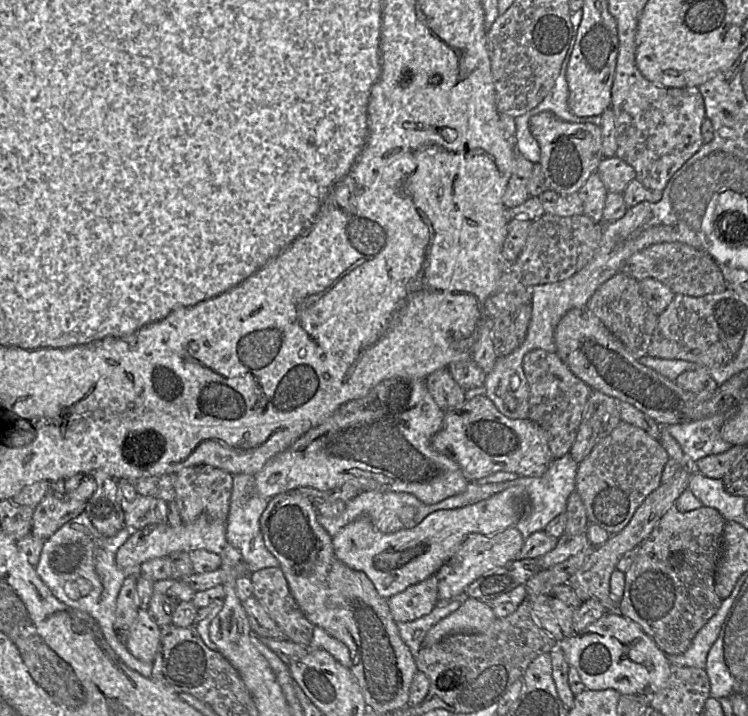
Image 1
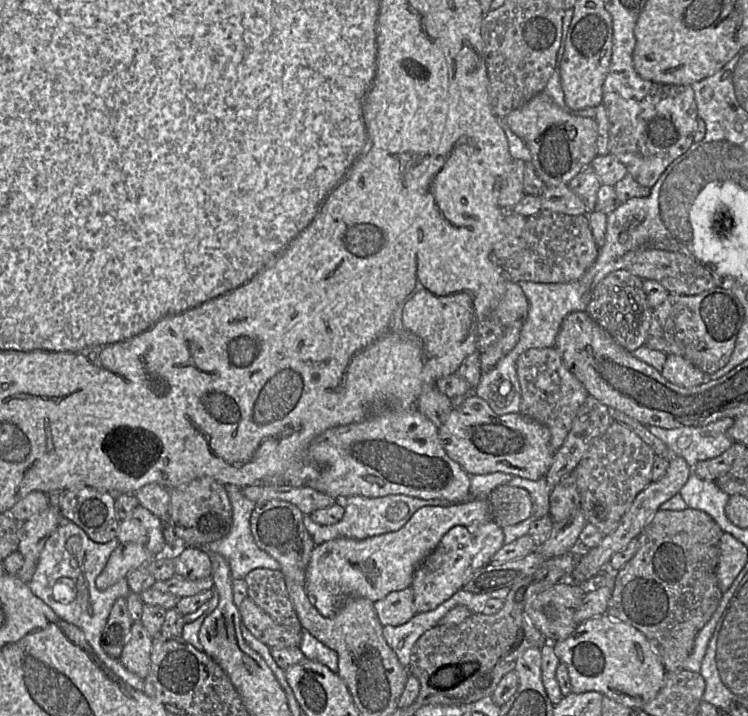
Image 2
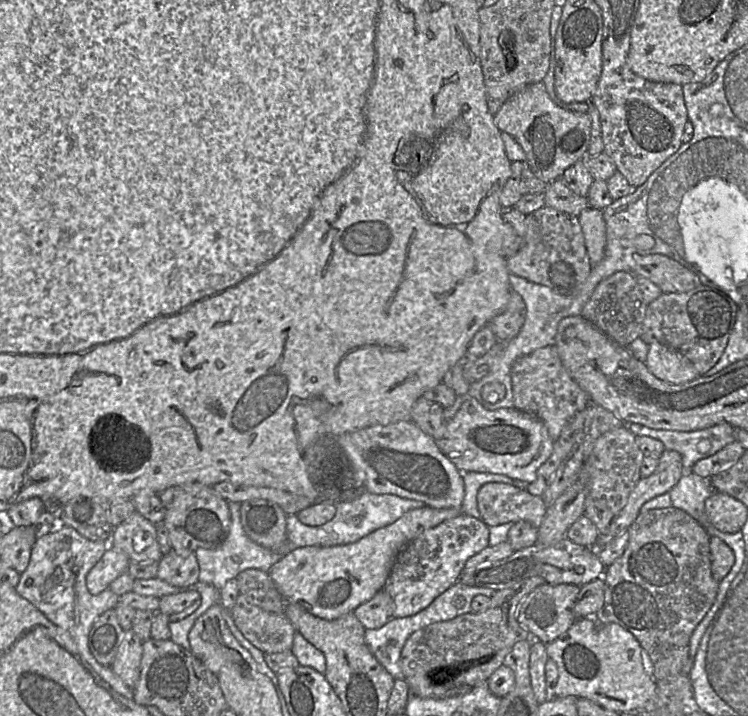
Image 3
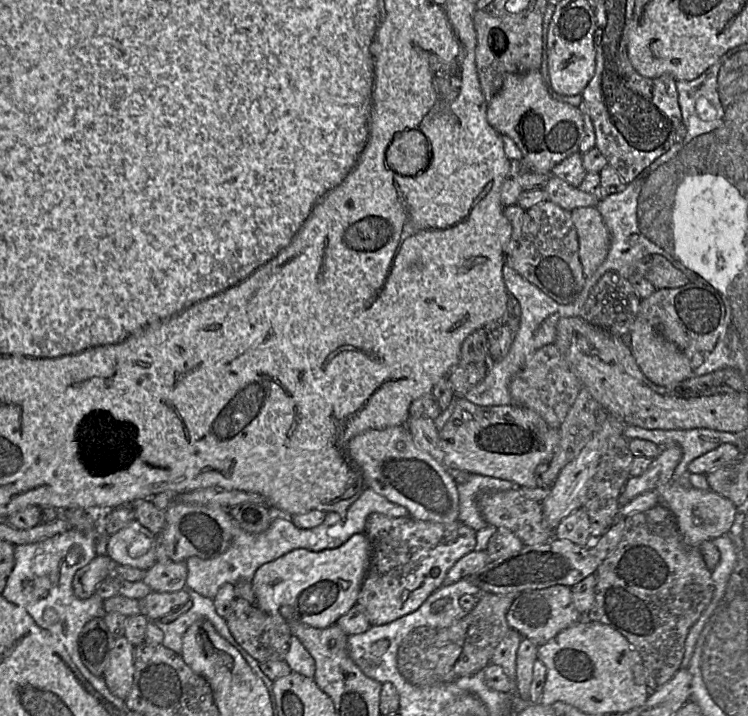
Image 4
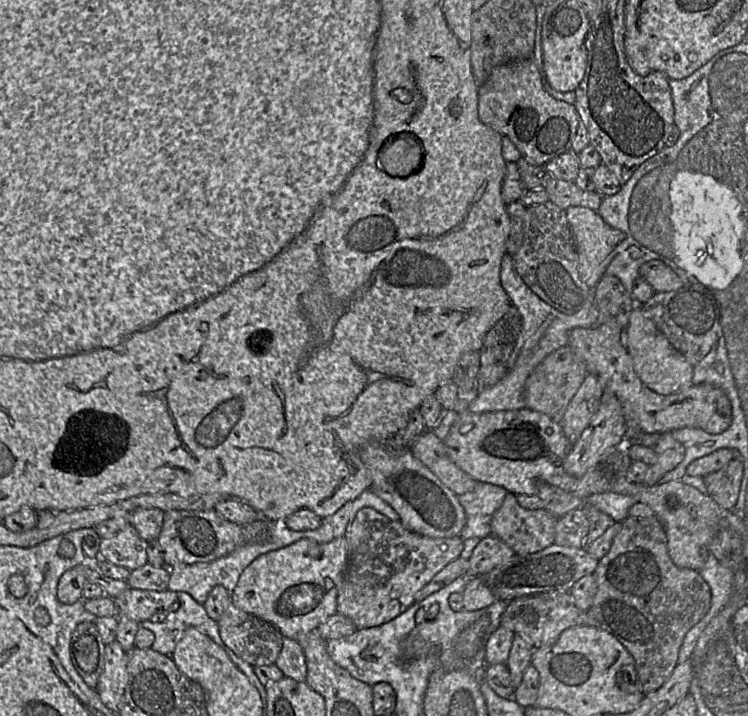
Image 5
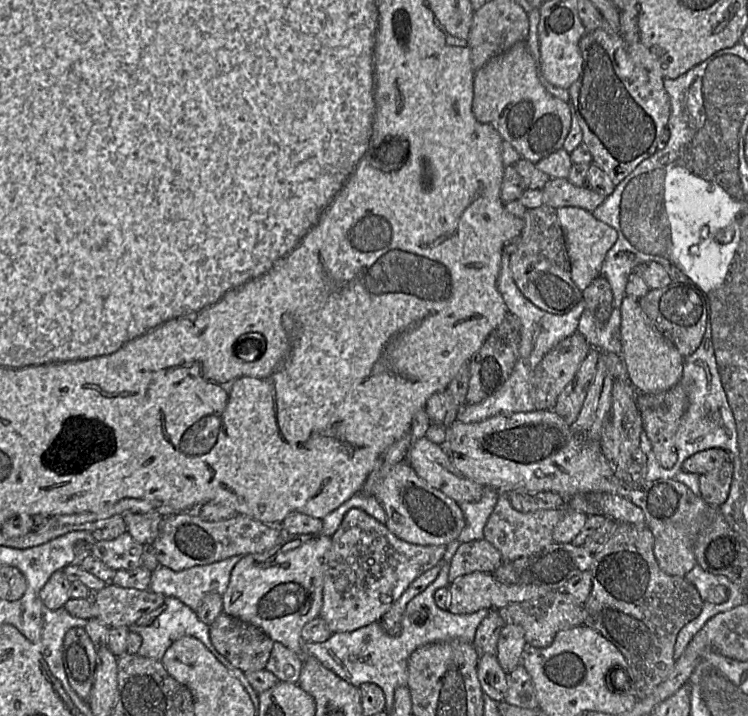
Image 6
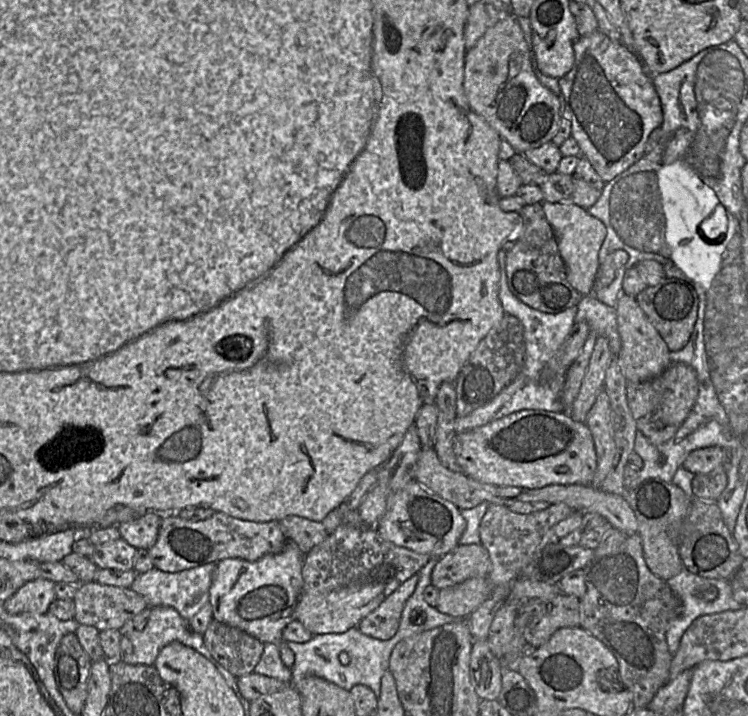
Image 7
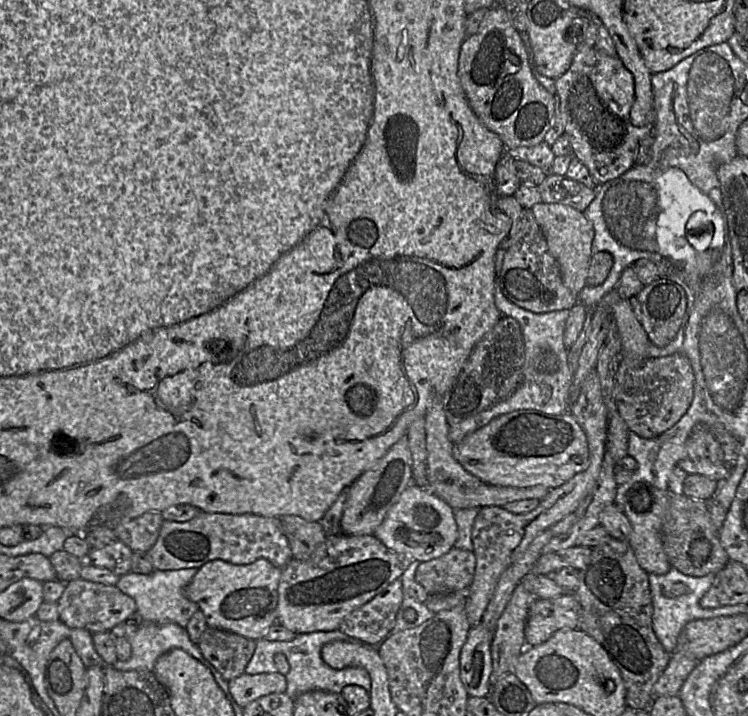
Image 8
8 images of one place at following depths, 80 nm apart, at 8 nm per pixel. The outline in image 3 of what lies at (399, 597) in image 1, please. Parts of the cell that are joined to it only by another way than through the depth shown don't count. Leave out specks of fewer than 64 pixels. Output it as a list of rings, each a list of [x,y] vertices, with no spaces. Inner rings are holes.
[[[382,589],[372,599],[356,607],[353,613],[366,629],[374,629],[394,618],[394,608],[393,598]]]

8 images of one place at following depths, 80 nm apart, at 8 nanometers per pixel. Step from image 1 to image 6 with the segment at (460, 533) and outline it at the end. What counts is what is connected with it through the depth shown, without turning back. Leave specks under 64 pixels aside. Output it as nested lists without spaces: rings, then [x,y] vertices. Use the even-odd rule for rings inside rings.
[[[300,535],[285,538],[274,548],[244,556],[233,568],[229,585],[222,594],[223,612],[251,623],[263,630],[274,642],[302,655],[303,627],[319,617],[323,605],[322,561],[331,546],[329,536]]]

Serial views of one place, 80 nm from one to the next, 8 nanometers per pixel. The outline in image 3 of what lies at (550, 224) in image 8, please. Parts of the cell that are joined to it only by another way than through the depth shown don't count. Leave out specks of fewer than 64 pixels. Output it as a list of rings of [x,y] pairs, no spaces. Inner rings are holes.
[[[588,207],[578,216],[592,266],[599,263],[606,248],[606,222],[601,209]]]

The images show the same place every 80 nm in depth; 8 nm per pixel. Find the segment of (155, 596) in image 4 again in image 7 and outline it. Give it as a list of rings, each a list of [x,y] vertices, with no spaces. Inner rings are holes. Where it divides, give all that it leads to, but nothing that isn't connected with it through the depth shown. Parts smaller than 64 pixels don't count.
[[[94,581],[78,584],[73,602],[73,619],[80,625],[93,626],[100,632],[108,629],[120,630],[126,622],[149,607],[146,600],[130,588],[104,585]]]

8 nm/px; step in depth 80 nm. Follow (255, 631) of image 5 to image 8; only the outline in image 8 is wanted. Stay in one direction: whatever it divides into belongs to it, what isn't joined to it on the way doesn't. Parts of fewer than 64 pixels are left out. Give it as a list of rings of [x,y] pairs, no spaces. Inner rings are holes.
[[[207,626],[197,644],[204,659],[224,679],[230,681],[245,673],[246,666],[255,652],[257,641]]]

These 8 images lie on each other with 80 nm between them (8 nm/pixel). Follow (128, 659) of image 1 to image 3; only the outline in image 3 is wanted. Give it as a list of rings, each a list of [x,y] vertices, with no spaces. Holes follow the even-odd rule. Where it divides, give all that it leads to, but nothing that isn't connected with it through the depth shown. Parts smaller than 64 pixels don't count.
[[[51,522],[42,523],[44,530],[32,548],[29,564],[21,573],[15,590],[40,610],[53,624],[68,630],[78,646],[83,660],[102,675],[117,692],[127,698],[132,698],[134,688],[129,688],[112,671],[110,666],[100,665],[88,646],[89,632],[94,621],[106,611],[115,608],[120,597],[109,589],[92,595],[86,586],[87,574],[99,562],[104,553],[111,548],[110,543],[91,541],[72,527],[58,523],[54,523],[51,527],[48,523]]]

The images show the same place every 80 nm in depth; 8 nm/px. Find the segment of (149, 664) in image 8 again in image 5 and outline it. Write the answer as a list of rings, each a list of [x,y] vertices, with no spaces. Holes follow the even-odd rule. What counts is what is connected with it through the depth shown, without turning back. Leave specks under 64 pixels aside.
[[[177,592],[179,608],[174,612],[162,612],[140,623],[140,626],[152,631],[155,640],[150,647],[163,655],[171,656],[176,644],[188,628],[195,628],[210,637],[216,644],[225,647],[217,621],[212,620],[203,604],[195,601],[186,592]]]

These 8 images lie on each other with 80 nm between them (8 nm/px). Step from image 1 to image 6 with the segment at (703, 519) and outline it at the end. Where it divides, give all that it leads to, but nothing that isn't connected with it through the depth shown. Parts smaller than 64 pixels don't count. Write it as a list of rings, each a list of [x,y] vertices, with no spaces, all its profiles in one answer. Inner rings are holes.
[[[618,523],[609,541],[594,554],[589,570],[592,590],[584,604],[584,625],[598,631],[623,654],[629,671],[629,679],[625,678],[625,683],[638,700],[643,700],[664,682],[674,668],[677,636],[684,626],[700,615],[704,600],[685,577],[671,576],[661,570],[654,555],[654,536],[647,525]]]

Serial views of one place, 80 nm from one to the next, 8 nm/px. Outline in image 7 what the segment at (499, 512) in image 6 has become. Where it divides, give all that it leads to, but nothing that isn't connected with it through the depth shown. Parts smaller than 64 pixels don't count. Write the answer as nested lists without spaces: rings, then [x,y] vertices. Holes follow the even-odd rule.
[[[552,503],[549,507],[533,513],[521,514],[510,510],[508,506],[491,504],[483,516],[480,526],[480,543],[488,550],[491,569],[486,576],[494,587],[505,585],[519,577],[521,570],[545,547],[556,541],[555,525],[567,518],[574,510],[565,503]]]

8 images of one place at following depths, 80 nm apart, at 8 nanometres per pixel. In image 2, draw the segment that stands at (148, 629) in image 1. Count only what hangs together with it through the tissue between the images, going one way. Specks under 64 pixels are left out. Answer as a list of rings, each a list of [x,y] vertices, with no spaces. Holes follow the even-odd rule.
[[[135,621],[128,642],[119,657],[123,666],[131,673],[144,679],[151,668],[153,640],[143,624]]]

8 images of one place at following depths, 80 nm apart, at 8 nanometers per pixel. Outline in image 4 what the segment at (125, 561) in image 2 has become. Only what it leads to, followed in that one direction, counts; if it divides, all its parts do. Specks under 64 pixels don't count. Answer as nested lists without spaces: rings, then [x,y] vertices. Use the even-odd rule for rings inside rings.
[[[97,555],[88,565],[76,571],[72,580],[74,595],[79,599],[92,597],[98,585],[113,576],[116,565],[108,555]]]

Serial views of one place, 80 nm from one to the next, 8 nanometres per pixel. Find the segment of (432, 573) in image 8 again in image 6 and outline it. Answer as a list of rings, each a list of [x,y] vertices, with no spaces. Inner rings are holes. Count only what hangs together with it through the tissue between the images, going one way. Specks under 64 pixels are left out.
[[[486,539],[448,546],[443,558],[448,566],[448,580],[452,583],[459,577],[480,571],[493,573],[503,561],[500,551]]]

